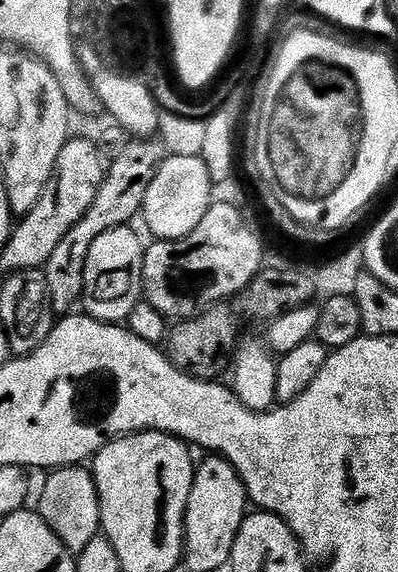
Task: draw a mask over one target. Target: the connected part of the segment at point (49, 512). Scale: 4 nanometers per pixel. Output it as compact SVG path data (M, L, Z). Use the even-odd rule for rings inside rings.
M66 465L64 469L54 469L48 474L45 486L41 489L41 498L35 504L36 512L55 531L57 538L76 555L83 551L91 539L101 533L101 508L99 491L95 479L88 468L81 465Z

